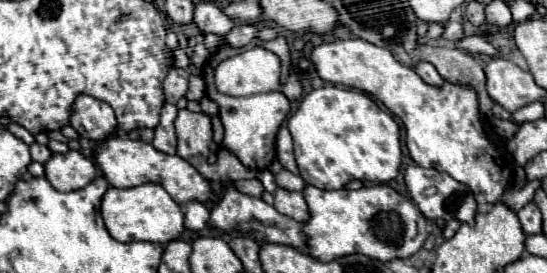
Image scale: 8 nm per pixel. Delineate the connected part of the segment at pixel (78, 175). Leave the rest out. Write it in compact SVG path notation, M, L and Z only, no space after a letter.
M68 151L66 155L52 155L50 161L44 163L46 179L58 191L74 191L82 189L96 179L96 165L78 151Z

